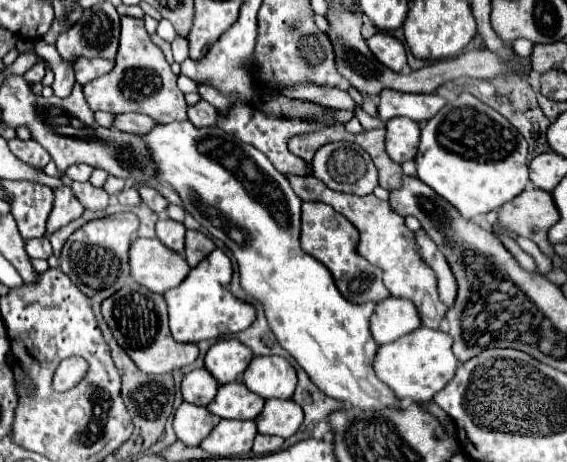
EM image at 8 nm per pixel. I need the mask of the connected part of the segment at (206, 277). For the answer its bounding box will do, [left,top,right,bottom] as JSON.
[164,250,256,344]

